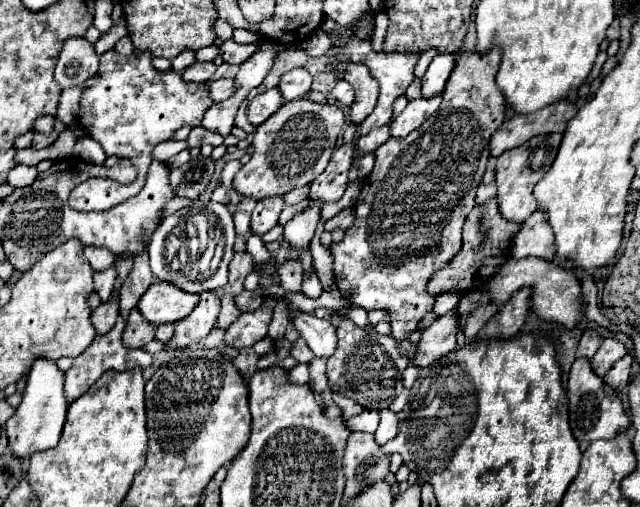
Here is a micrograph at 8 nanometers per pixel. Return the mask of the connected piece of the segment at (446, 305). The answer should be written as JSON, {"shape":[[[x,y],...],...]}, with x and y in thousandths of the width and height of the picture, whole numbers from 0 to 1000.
{"shape":[[[692,578],[680,590],[680,602],[677,602],[677,621],[680,625],[689,625],[695,617],[702,617],[705,609],[711,609],[711,602],[717,598],[717,582],[711,578]]]}

